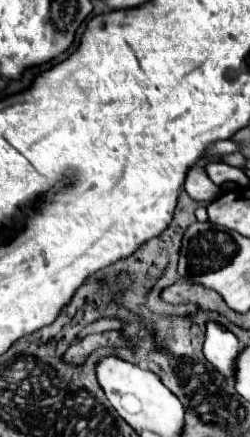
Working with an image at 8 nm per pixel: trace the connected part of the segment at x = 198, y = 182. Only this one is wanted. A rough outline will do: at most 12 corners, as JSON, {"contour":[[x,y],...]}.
{"contour":[[199,159],[187,173],[185,191],[211,203],[221,195]]}

